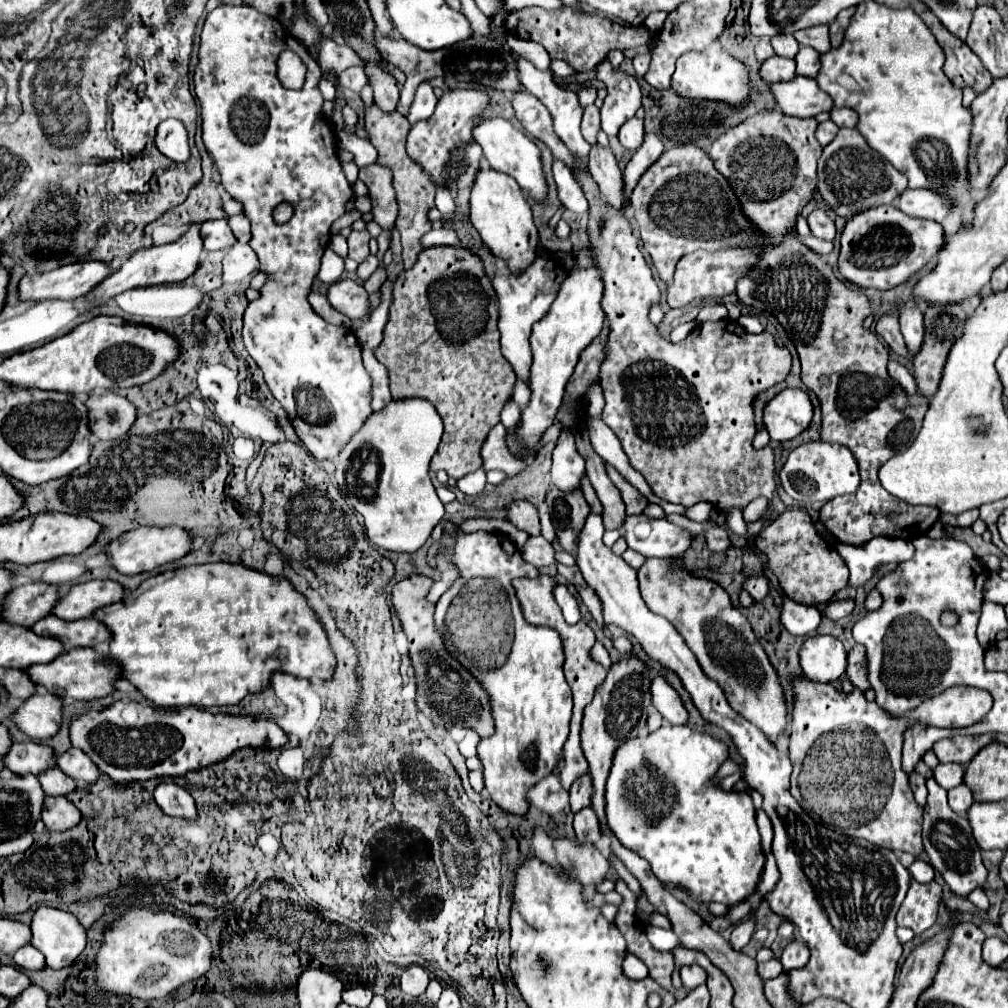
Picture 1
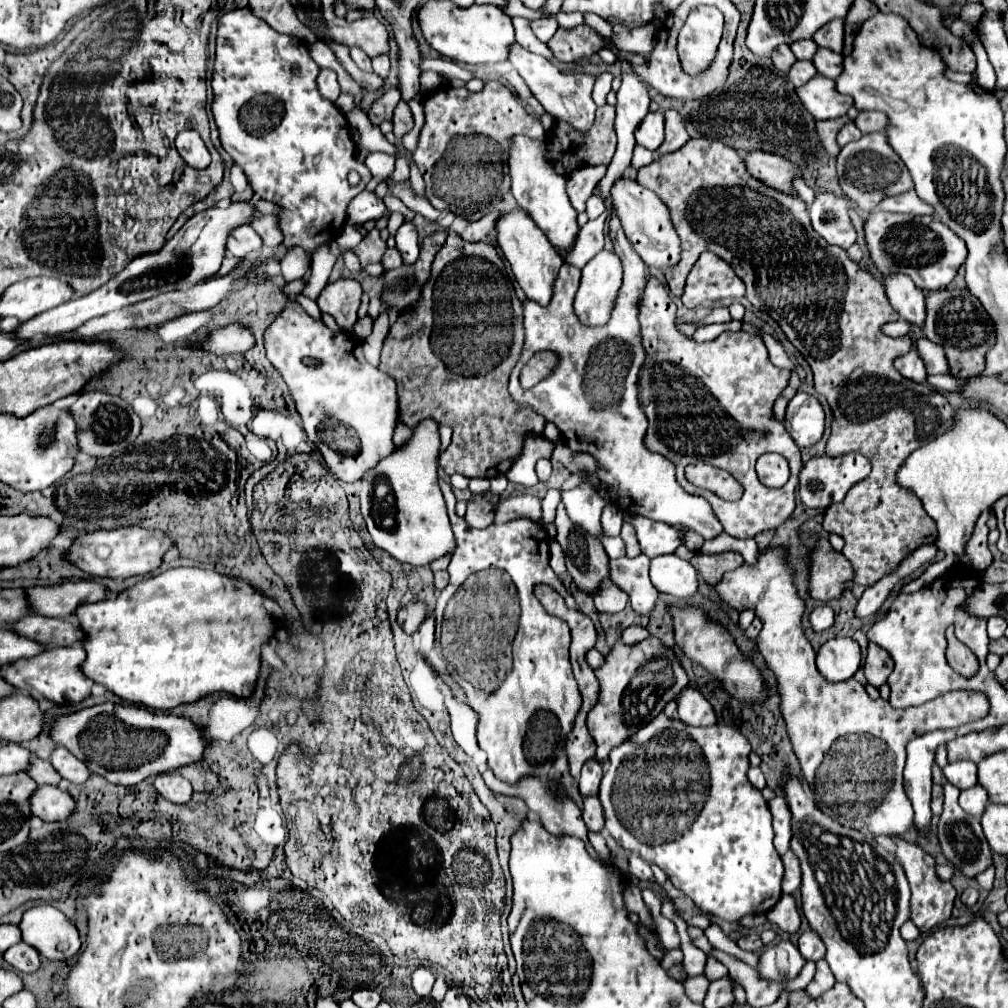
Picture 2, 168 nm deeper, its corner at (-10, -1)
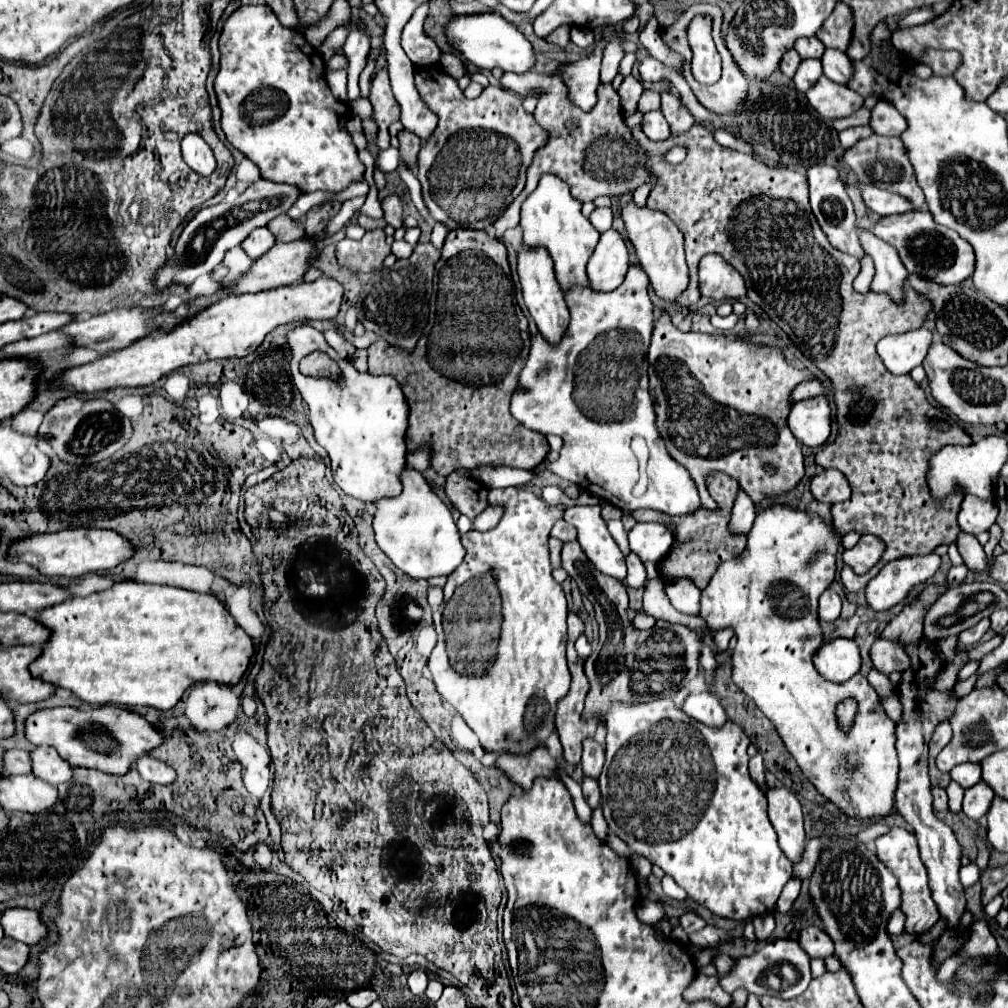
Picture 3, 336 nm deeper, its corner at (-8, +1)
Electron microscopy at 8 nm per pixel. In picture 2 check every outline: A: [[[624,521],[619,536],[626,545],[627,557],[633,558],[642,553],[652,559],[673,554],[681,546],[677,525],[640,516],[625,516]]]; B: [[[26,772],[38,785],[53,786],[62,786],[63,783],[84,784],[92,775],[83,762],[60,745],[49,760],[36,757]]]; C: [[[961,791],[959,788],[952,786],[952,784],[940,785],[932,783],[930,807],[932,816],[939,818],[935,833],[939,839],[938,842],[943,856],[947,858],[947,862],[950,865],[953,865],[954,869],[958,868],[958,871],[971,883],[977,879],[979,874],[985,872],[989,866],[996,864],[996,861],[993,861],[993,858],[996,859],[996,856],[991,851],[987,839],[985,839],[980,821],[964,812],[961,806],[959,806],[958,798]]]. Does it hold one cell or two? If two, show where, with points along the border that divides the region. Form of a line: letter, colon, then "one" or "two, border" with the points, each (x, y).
A: two, border (625, 522), (628, 522), (633, 527), (641, 552)
B: two, border (50, 759), (50, 764), (63, 782)
C: two, border (942, 785), (943, 802), (939, 818)

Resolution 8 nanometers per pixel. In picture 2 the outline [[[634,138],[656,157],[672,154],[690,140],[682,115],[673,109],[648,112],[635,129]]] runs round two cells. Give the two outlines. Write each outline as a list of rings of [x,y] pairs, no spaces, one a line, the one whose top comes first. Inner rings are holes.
[[[664,111],[648,112],[635,129],[634,138],[636,144],[647,150],[658,150],[664,141]]]
[[[673,109],[664,111],[664,141],[658,150],[654,150],[656,157],[672,154],[690,140],[684,120],[679,111]]]

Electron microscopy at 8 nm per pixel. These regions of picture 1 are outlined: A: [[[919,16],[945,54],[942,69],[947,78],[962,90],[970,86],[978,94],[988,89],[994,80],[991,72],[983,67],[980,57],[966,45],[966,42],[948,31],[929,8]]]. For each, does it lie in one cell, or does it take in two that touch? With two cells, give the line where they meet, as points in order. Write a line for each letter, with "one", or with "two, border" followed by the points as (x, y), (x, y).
A: one

